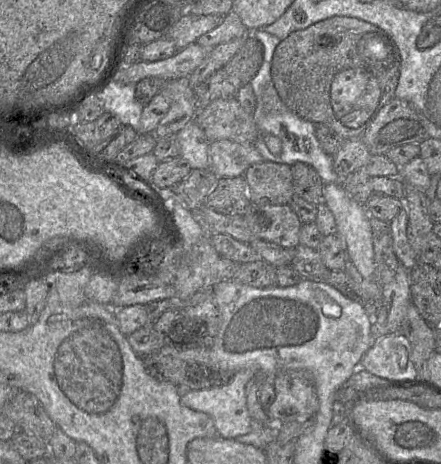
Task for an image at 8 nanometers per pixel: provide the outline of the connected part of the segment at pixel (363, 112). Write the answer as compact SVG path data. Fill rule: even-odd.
M334 16L306 29L294 31L275 49L271 78L286 106L299 117L333 129L345 141L359 138L379 110L395 98L401 56L389 35L379 27L355 17Z

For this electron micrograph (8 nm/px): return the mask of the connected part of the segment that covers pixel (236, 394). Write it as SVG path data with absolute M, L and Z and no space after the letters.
M251 369L240 370L222 386L191 390L181 397L181 403L192 410L208 414L213 420L218 436L235 438L247 434L250 431L251 417L246 406L245 388L256 373Z

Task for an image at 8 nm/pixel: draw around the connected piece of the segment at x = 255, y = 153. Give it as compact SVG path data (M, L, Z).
M217 140L209 144L209 169L219 178L243 176L246 170L263 160L255 144Z

